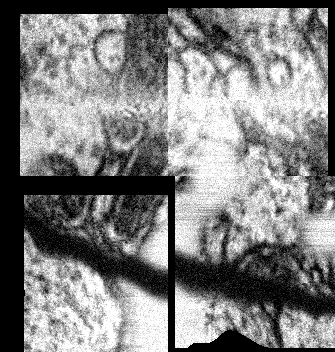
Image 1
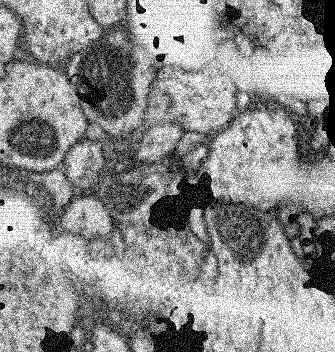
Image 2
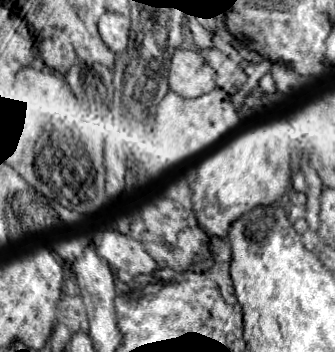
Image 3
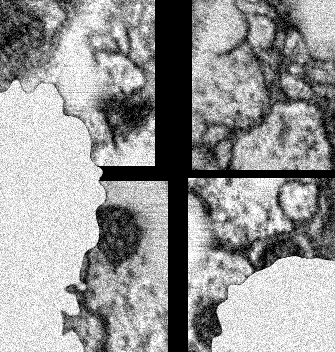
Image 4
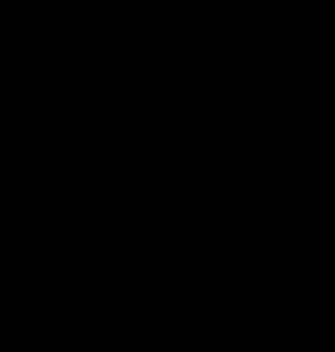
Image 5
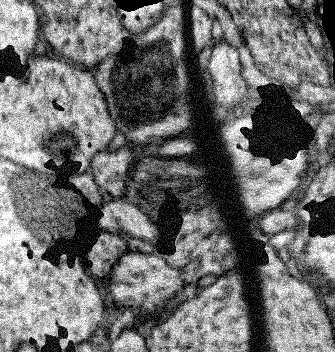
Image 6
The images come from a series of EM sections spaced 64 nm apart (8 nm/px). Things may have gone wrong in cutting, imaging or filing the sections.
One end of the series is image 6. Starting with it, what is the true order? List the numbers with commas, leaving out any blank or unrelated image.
6, 2, 4, 1, 3

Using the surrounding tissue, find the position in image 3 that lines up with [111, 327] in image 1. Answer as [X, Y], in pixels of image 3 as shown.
[54, 279]

